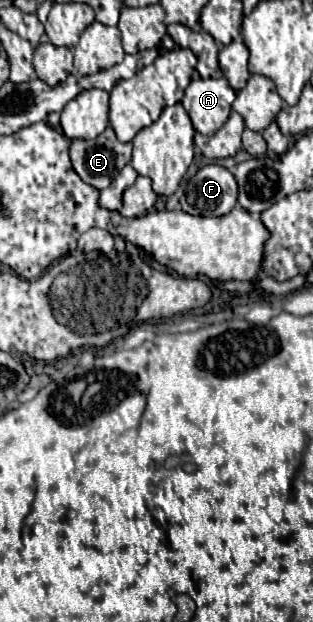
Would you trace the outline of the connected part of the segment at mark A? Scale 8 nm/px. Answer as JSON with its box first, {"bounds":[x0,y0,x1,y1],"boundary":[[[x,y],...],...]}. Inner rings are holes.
{"bounds":[181,78,235,136],"boundary":[[[197,78],[191,80],[191,84],[185,88],[181,104],[189,114],[193,128],[205,136],[211,136],[227,122],[233,100],[235,90],[227,84],[225,78]]]}

